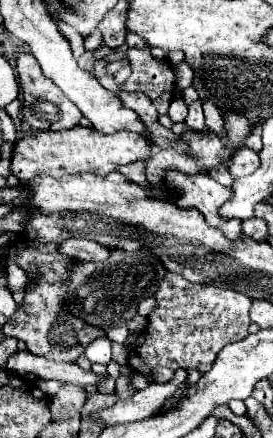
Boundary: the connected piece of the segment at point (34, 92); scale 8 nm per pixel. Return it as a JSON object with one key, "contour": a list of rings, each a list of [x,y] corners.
{"contour":[[[20,52],[16,58],[16,70],[20,82],[22,116],[34,130],[64,130],[64,128],[74,128],[78,124],[82,112],[64,96],[64,92],[60,92],[60,88],[52,80],[48,80],[42,74],[38,60],[32,54]]]}

